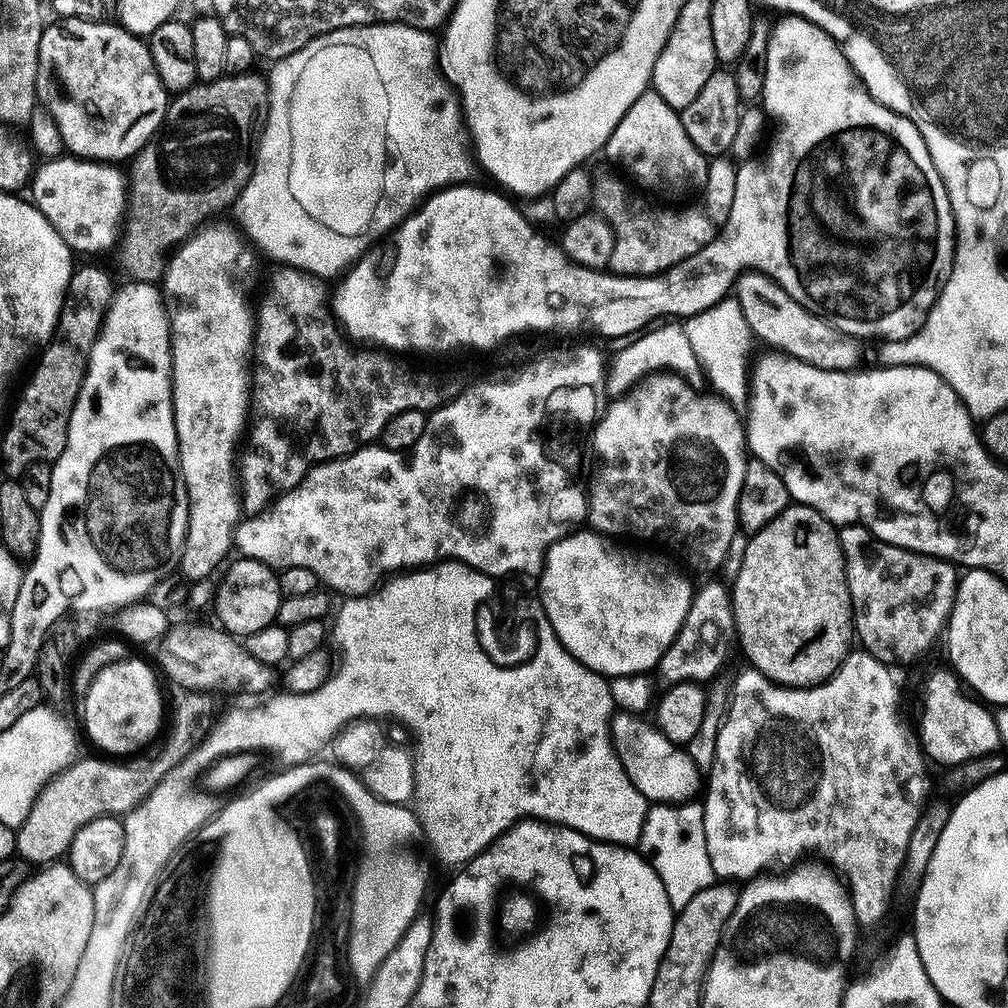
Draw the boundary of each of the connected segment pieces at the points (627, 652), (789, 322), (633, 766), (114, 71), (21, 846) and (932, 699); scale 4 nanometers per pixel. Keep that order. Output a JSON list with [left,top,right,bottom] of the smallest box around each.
[[538,530,694,678],[734,270,861,372],[612,711,696,806],[36,18,170,162],[16,692,213,866],[918,666,1001,766]]

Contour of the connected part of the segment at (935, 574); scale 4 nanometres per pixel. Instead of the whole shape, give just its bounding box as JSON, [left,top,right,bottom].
[839,524,957,666]

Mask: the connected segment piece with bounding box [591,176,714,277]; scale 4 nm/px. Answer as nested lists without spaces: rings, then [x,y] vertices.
[[[596,176],[591,190],[595,211],[603,216],[614,232],[614,254],[610,265],[613,273],[638,277],[661,275],[667,268],[672,268],[678,262],[698,254],[698,250],[707,247],[714,238],[712,219],[704,212],[703,207],[659,208],[658,205],[651,204],[646,197],[636,196],[635,190],[627,188],[616,176]]]

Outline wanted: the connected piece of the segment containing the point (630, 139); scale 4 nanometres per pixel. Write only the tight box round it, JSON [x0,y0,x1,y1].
[603,90,709,192]

